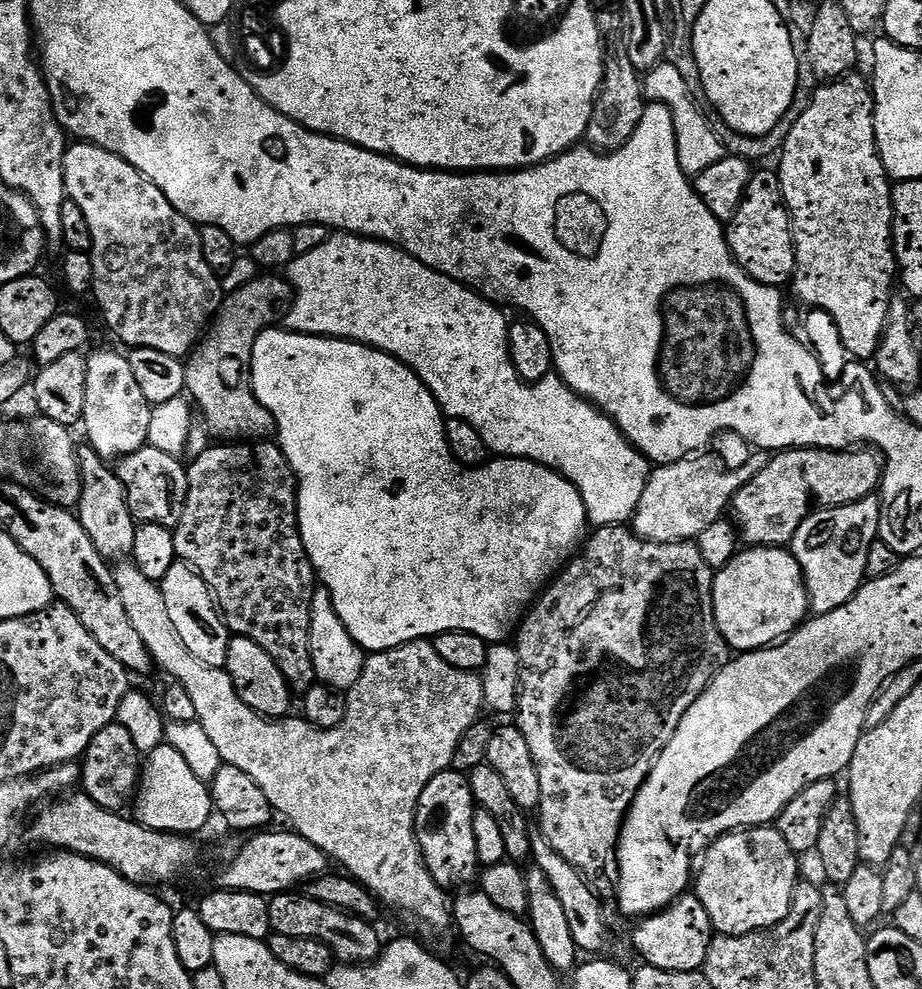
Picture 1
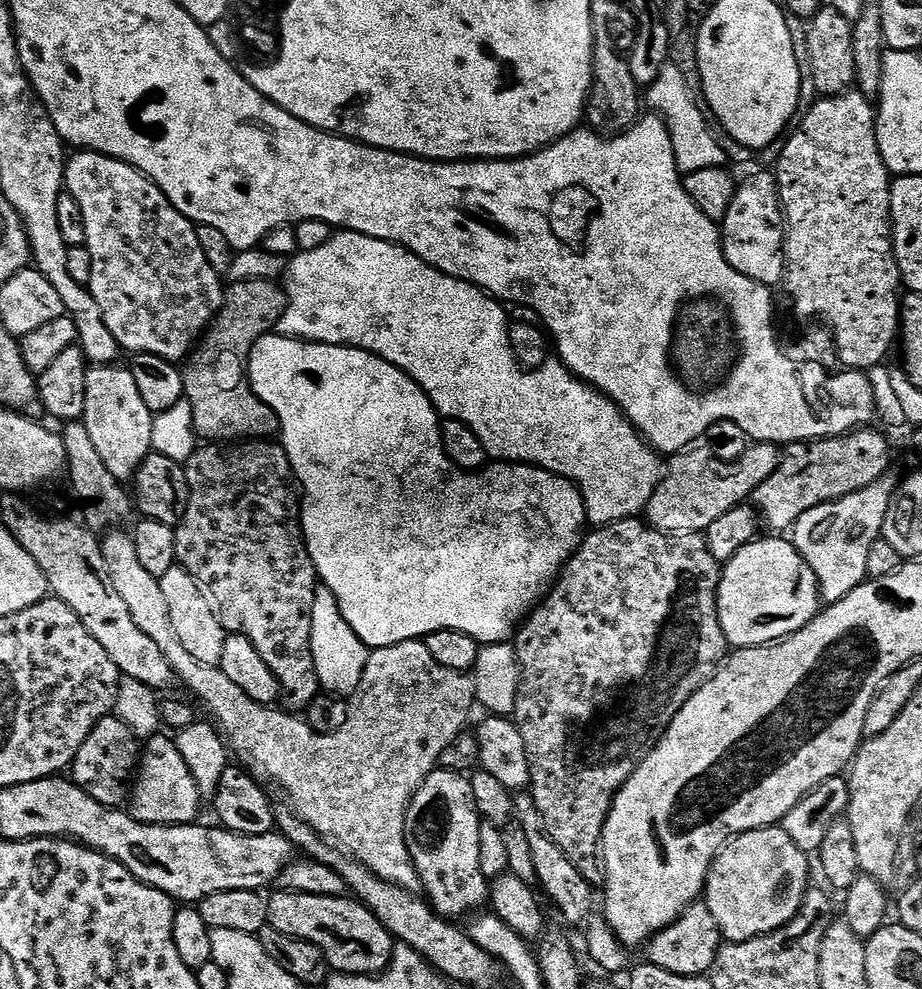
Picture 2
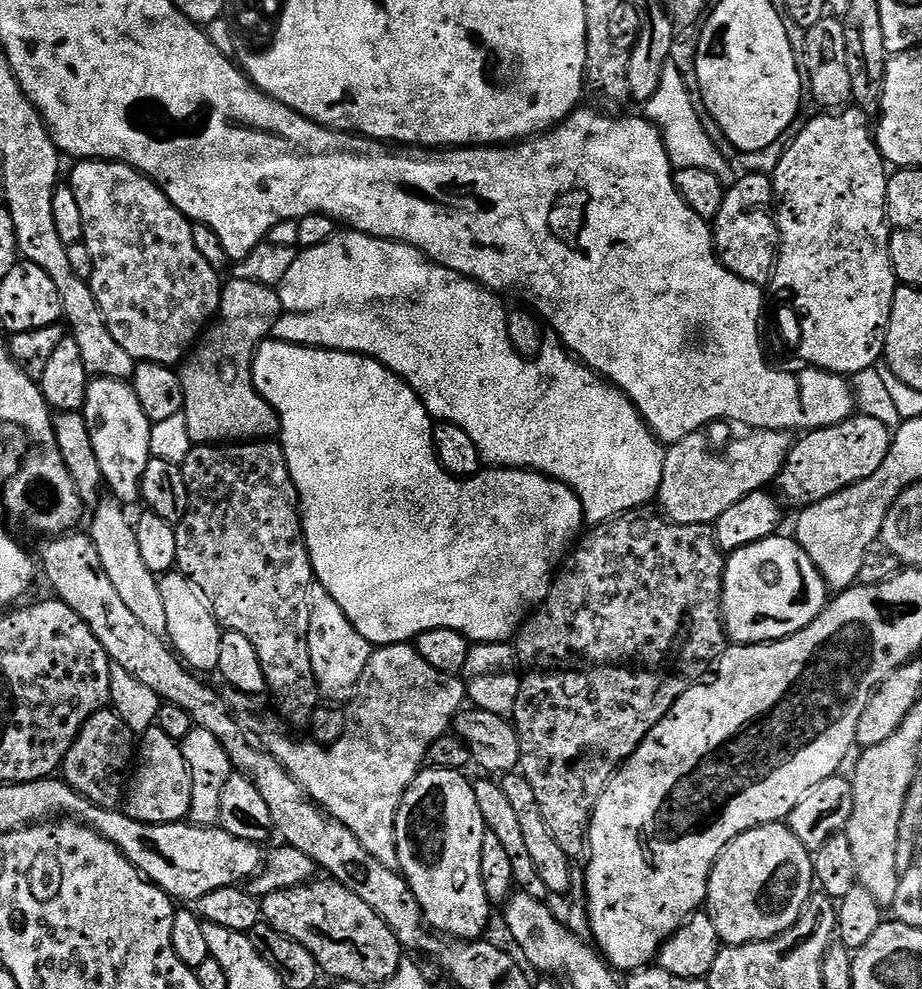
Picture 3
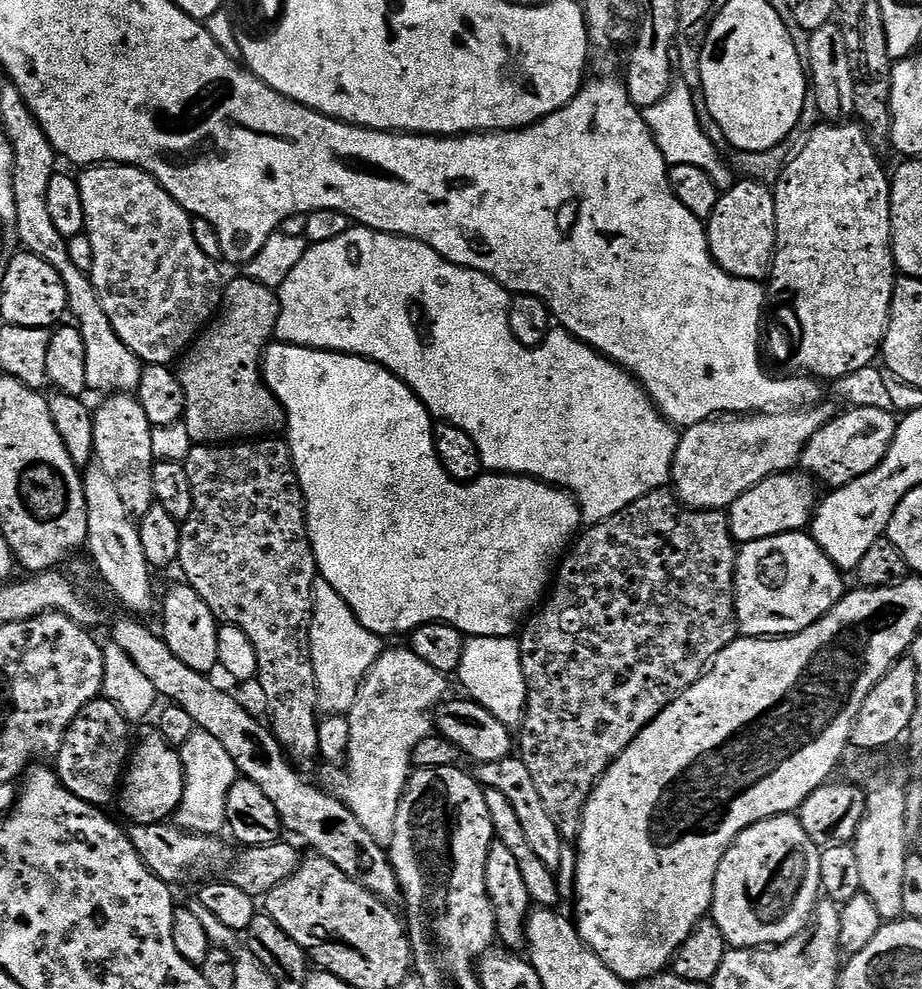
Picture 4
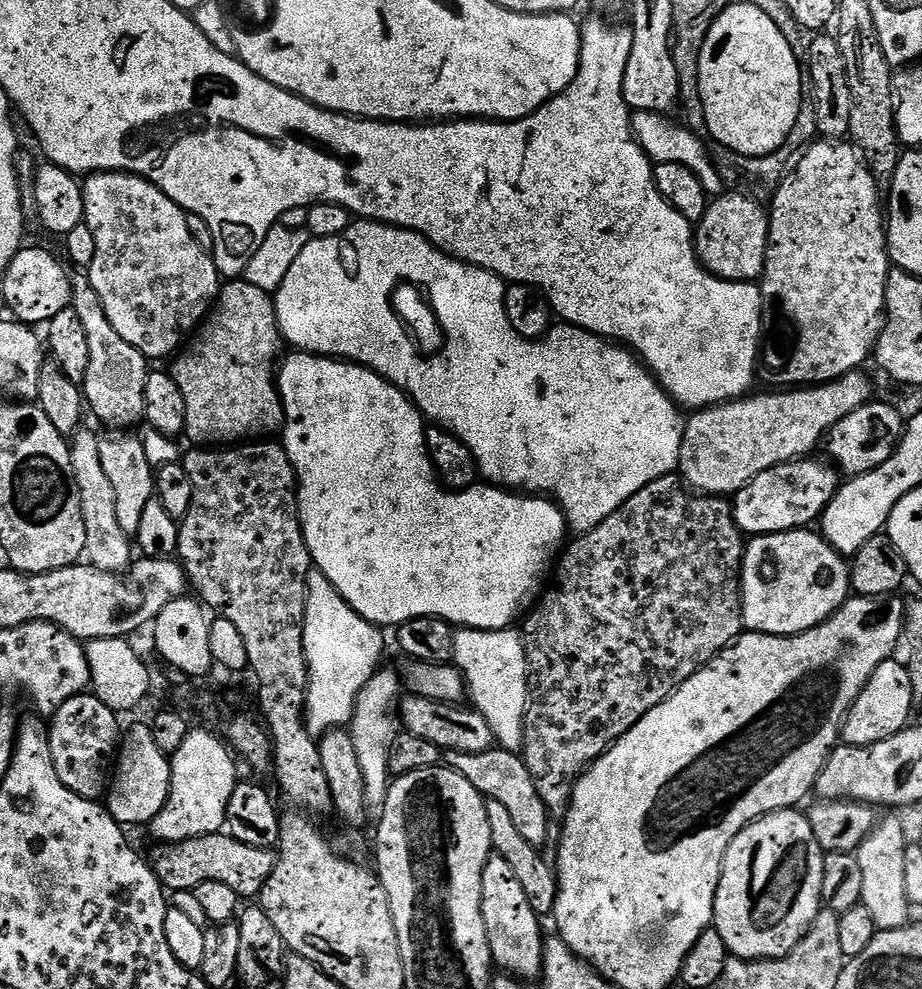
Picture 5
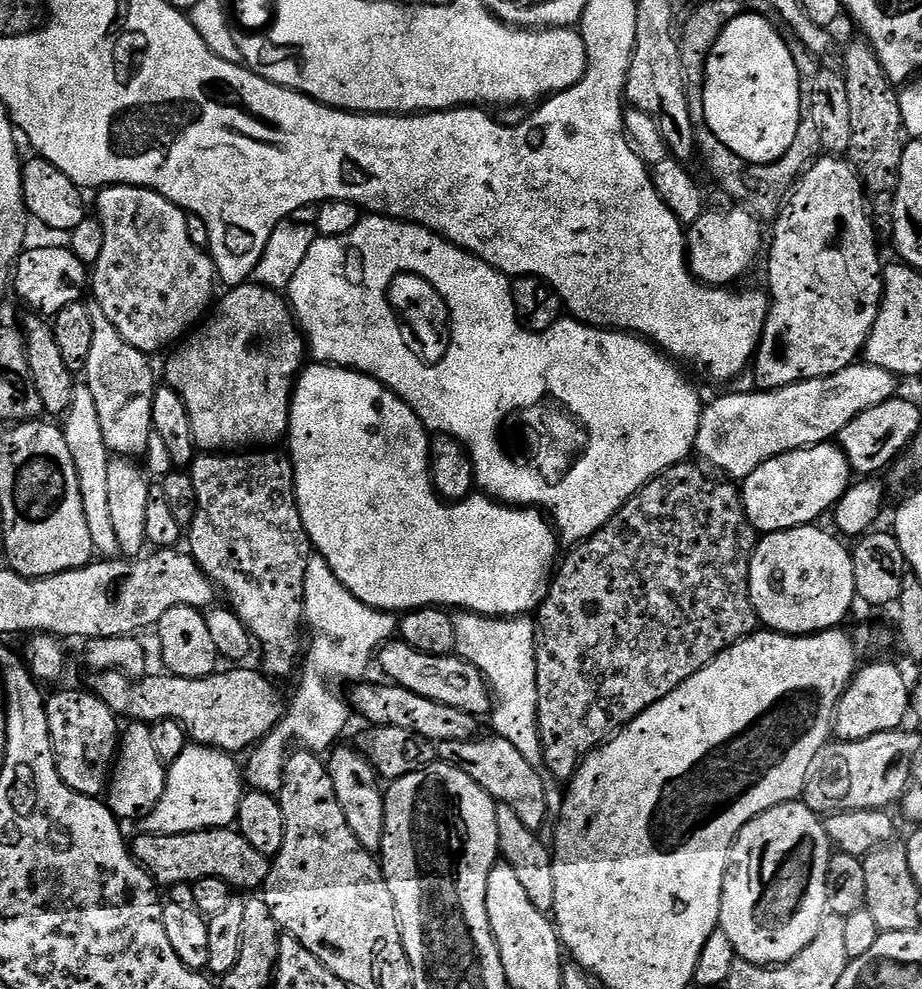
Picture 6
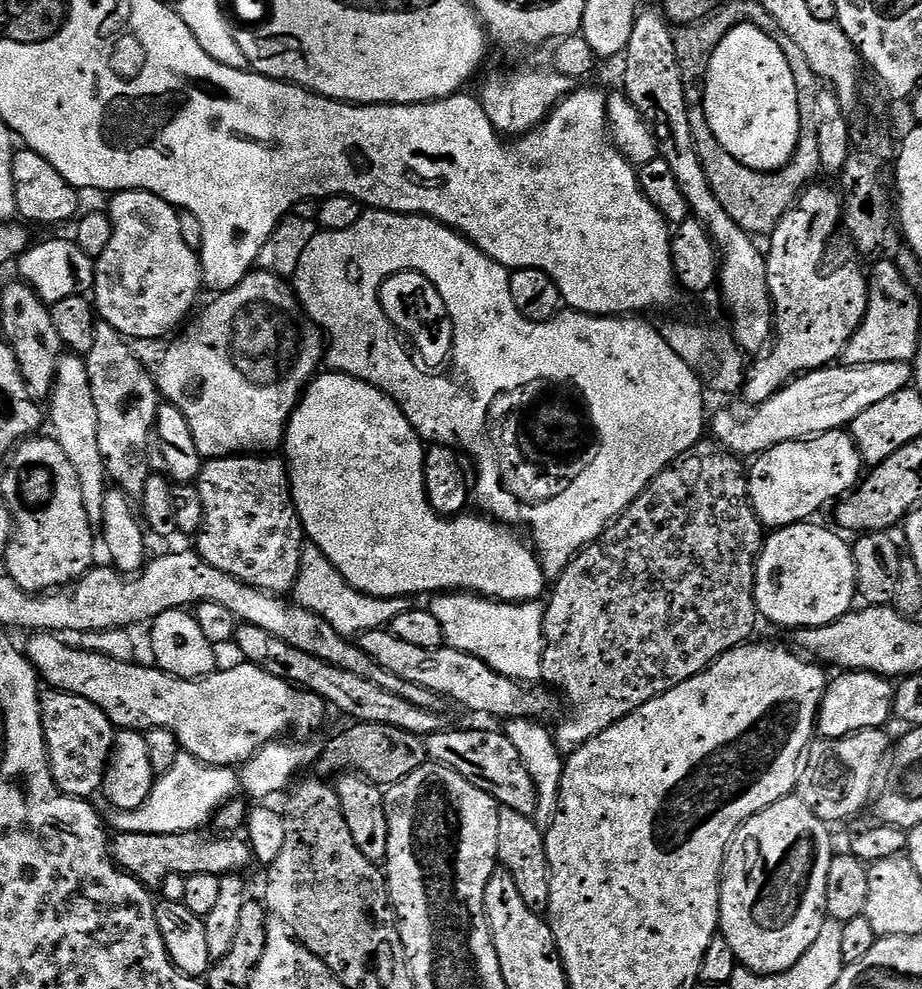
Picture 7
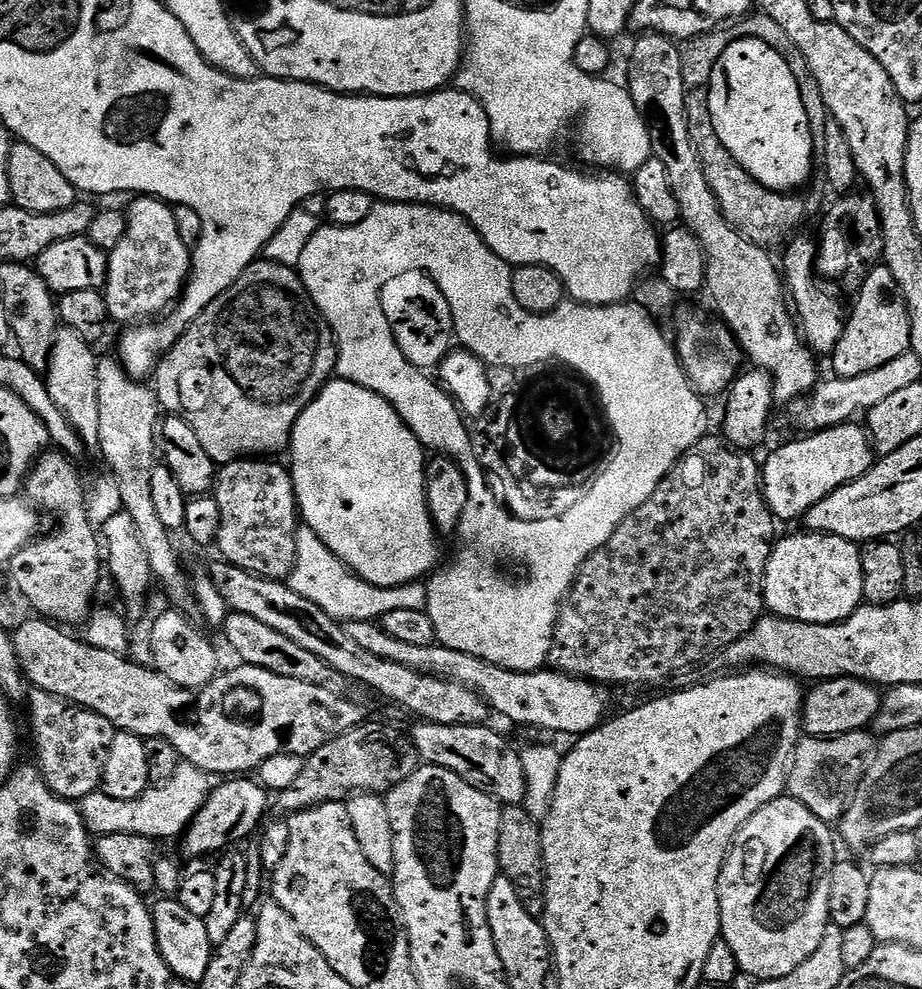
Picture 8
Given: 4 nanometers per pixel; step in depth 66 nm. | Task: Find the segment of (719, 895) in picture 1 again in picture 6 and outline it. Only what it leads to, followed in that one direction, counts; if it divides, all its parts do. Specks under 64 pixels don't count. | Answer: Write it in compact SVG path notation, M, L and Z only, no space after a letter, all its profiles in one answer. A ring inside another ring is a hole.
M793 802L791 804L779 804L770 810L763 812L758 818L754 818L748 825L736 836L736 843L732 845L732 852L728 855L728 873L724 879L724 889L722 890L722 906L720 907L720 927L719 931L730 938L734 946L737 957L751 964L761 966L775 966L790 962L814 938L818 935L818 926L822 926L824 917L828 912L828 903L826 902L826 870L830 866L830 858L834 855L834 845L829 840L824 829L824 820L815 812L811 812L803 802Z

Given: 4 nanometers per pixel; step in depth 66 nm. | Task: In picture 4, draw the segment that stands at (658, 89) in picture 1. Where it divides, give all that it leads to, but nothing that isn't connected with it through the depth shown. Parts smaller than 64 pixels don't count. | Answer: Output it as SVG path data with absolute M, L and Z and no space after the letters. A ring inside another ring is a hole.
M680 78L673 79L670 90L662 102L654 102L654 106L643 109L644 121L662 158L669 166L698 166L710 176L714 186L721 194L729 192L736 184L737 173L733 172L727 159L716 149L714 141L707 136L705 127L700 125L698 102L692 98L692 88Z

